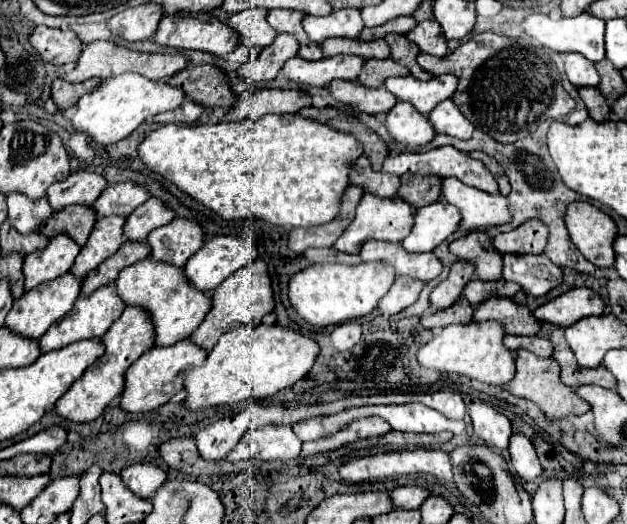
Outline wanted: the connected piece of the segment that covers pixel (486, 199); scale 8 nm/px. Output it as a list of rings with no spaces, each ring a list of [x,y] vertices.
[[[445,179],[443,181],[443,201],[453,203],[461,209],[461,229],[487,229],[505,225],[511,221],[507,197],[501,193],[489,195],[477,187],[469,187],[459,179]]]

